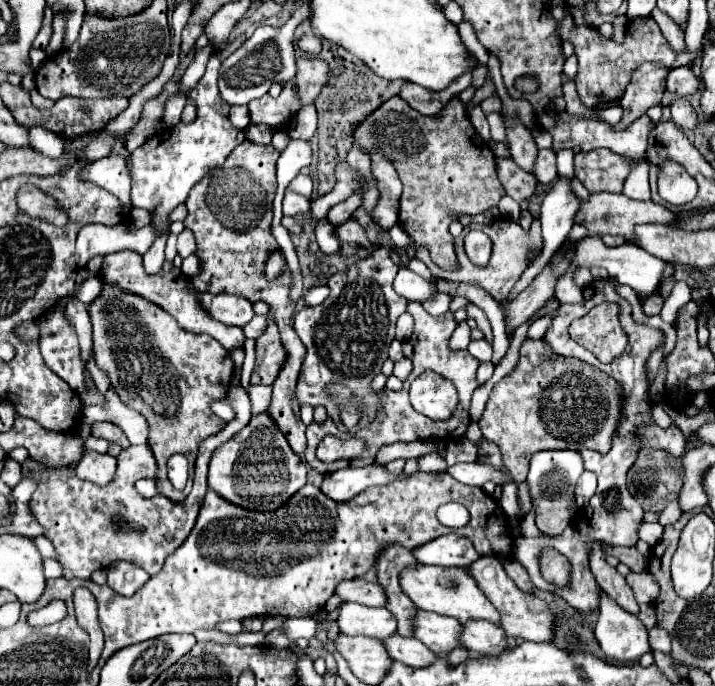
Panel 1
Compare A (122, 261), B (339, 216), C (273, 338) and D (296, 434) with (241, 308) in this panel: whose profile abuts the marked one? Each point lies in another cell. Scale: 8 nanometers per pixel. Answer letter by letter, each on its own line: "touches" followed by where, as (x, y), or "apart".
A: touches (212, 316)
B: apart
C: apart
D: touches (226, 293)

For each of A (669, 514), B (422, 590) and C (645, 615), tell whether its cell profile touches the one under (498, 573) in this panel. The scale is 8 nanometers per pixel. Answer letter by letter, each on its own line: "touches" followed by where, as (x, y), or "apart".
A: apart
B: touches (485, 595)
C: apart

